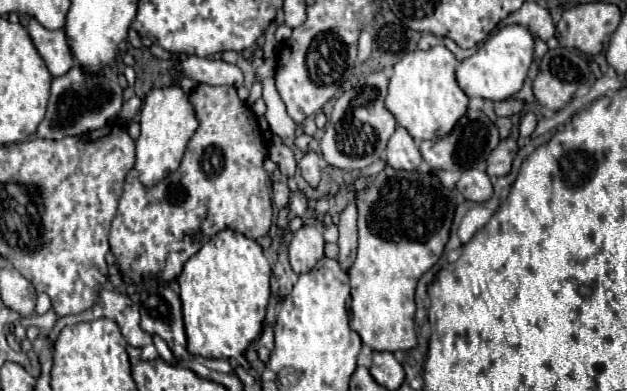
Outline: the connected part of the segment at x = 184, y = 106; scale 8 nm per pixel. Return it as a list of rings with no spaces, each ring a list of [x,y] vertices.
[[[177,85],[153,87],[143,99],[139,125],[141,125],[141,137],[135,141],[137,147],[135,169],[139,171],[141,181],[145,185],[155,185],[169,171],[175,171],[181,165],[185,147],[191,141],[193,133],[197,131],[197,117],[193,105],[189,105],[189,95]]]

